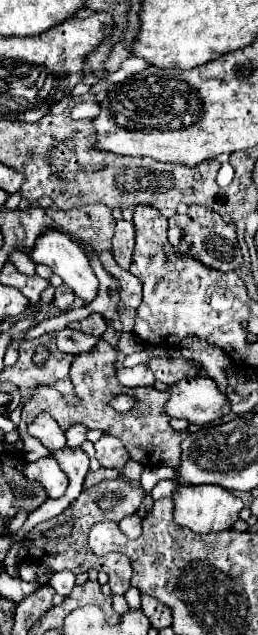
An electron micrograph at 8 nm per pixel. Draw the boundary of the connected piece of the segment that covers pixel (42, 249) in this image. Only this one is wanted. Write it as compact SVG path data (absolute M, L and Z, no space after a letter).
M47 231L33 247L31 253L35 263L45 263L57 273L63 283L87 303L97 297L99 281L91 269L85 249L75 243L69 235L59 231Z

